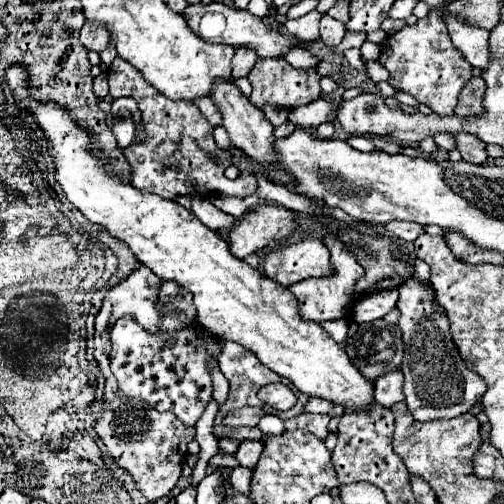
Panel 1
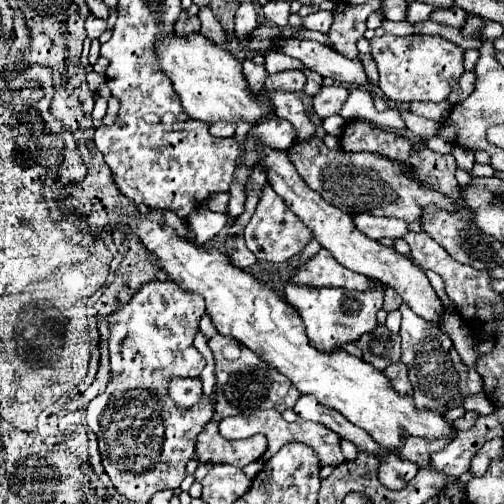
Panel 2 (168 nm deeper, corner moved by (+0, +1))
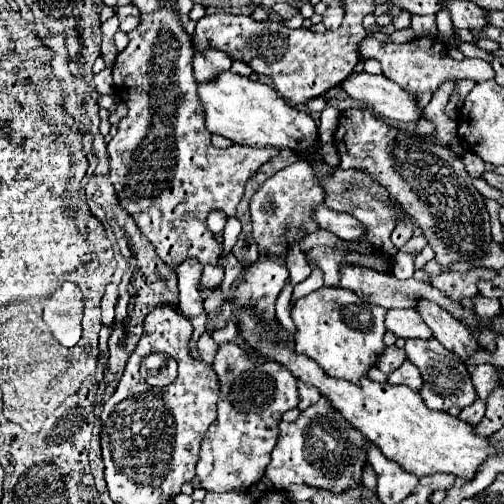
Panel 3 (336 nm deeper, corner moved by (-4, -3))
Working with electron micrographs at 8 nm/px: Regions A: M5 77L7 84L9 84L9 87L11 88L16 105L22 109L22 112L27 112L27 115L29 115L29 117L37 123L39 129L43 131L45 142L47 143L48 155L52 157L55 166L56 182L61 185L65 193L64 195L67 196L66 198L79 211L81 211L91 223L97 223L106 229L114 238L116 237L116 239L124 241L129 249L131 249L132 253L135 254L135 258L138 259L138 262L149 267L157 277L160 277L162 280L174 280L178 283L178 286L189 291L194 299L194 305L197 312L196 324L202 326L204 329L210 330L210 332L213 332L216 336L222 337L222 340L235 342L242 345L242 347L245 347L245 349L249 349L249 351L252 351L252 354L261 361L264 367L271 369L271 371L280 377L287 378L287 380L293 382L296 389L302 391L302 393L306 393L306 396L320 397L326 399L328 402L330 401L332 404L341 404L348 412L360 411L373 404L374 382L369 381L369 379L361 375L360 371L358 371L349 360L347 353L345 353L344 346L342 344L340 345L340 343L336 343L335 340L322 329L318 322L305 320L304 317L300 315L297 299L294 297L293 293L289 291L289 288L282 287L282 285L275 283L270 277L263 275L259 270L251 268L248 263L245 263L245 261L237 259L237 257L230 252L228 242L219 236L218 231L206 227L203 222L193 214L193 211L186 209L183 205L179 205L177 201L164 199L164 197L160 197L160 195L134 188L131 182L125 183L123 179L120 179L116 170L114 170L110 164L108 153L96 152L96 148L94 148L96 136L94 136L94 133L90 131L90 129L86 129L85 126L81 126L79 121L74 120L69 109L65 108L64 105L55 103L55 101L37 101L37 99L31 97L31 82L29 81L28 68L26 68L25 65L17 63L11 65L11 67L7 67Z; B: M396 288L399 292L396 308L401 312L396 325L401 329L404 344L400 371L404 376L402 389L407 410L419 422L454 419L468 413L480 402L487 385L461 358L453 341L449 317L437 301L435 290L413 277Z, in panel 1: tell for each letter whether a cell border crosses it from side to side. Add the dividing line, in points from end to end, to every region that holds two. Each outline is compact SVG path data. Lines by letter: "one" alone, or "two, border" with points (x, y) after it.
A: one
B: one

